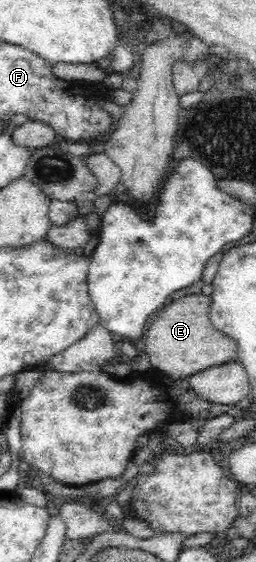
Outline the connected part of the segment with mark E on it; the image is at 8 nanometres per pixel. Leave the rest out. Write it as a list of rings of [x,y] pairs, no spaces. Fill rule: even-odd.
[[[202,293],[186,295],[163,306],[158,311],[162,314],[156,318],[156,322],[154,322],[154,316],[151,318],[142,338],[144,340],[142,348],[150,358],[154,370],[176,381],[206,368],[237,360],[238,349],[234,339],[227,337],[210,323],[208,316],[210,306],[210,296],[202,295]]]

